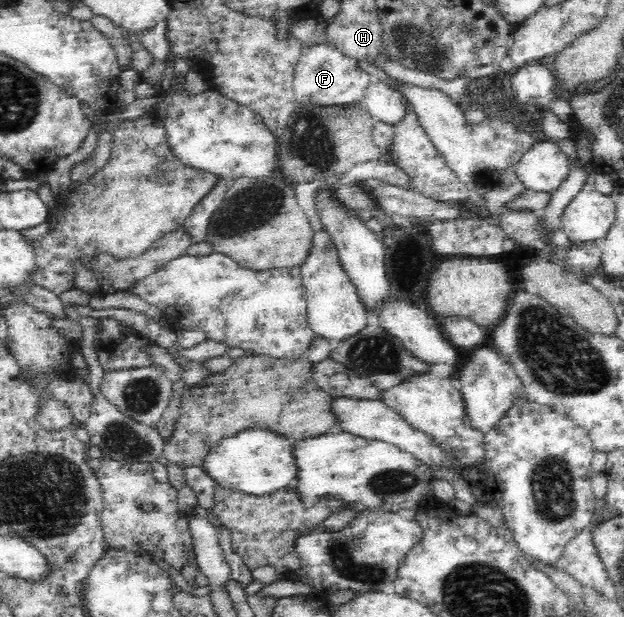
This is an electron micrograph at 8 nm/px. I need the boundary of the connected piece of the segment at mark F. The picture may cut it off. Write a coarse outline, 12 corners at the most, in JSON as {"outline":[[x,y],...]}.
{"outline":[[302,44],[293,69],[300,106],[363,102],[360,61]]}

